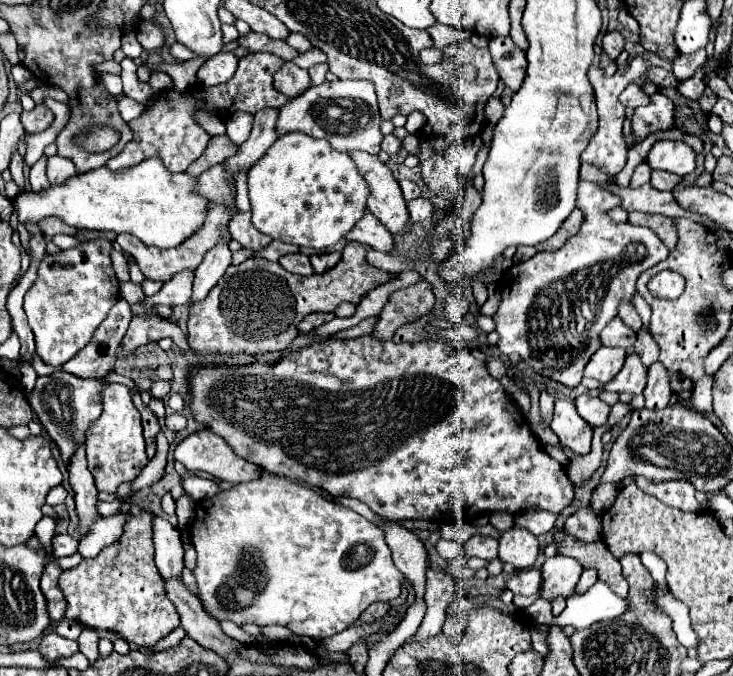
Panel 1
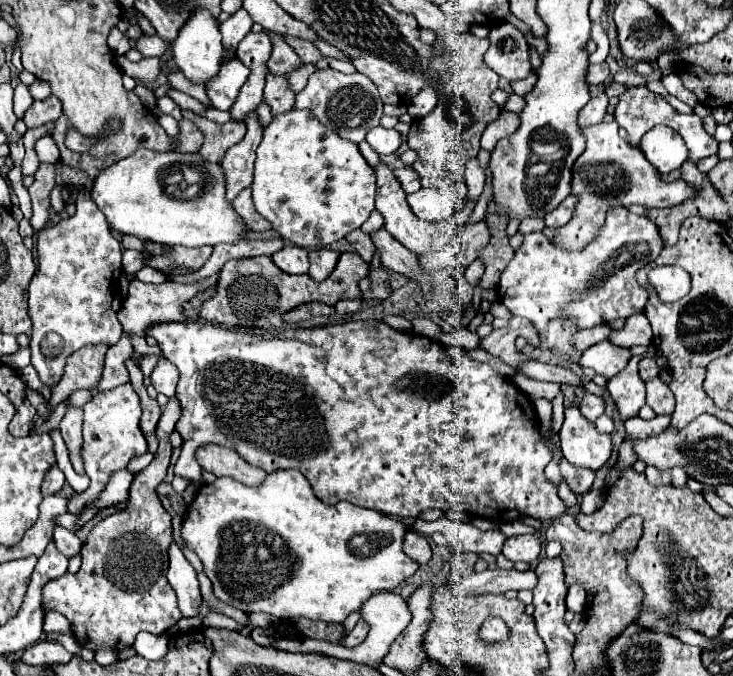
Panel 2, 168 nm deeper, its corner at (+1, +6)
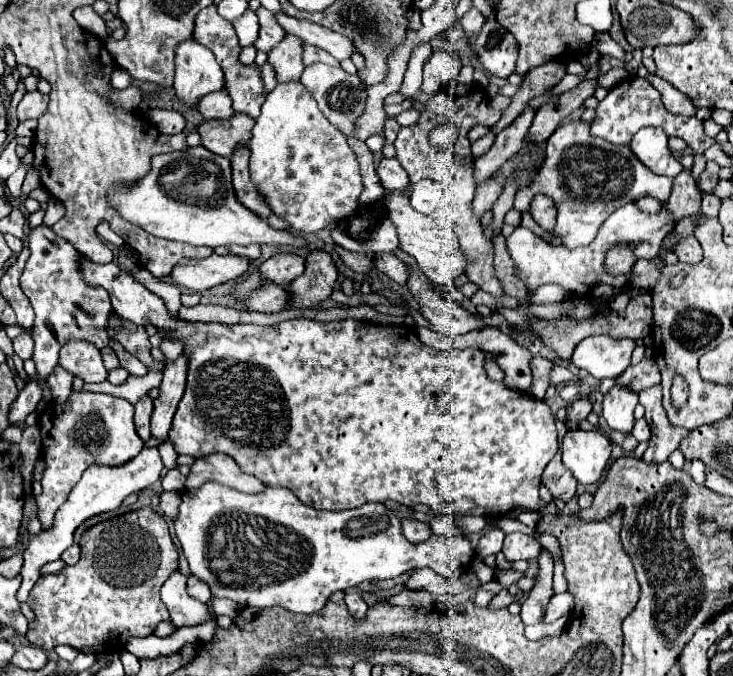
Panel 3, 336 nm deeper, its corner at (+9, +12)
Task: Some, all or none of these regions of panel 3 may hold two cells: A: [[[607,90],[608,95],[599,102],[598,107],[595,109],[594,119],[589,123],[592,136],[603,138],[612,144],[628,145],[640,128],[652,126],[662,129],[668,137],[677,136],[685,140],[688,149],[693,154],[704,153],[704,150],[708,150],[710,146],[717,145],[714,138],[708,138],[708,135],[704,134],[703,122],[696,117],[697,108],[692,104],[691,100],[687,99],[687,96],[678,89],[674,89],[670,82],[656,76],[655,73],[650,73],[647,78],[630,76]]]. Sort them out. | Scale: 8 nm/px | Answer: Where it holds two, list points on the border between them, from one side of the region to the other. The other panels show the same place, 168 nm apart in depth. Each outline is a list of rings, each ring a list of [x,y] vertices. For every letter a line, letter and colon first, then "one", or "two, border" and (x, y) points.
A: two, border (647, 78), (660, 94), (662, 103), (668, 110), (676, 114), (695, 117)

